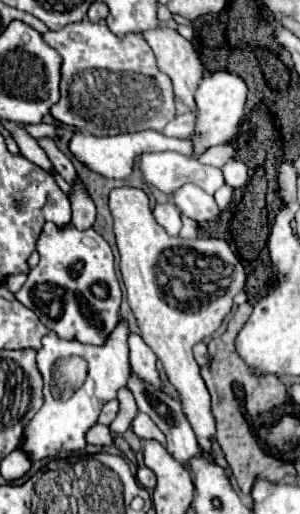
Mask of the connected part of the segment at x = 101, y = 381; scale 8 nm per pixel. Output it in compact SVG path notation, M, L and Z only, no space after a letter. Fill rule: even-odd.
M121 321L107 337L107 343L103 347L95 345L83 345L79 341L63 341L55 337L55 333L49 333L43 337L43 347L37 351L37 369L43 375L43 395L45 403L37 411L37 415L25 425L23 429L23 441L21 451L29 457L31 463L41 459L53 459L59 453L65 451L81 451L87 445L87 431L97 423L97 417L101 413L101 407L117 397L117 391L125 387L131 365L127 357L127 323ZM69 357L81 357L87 363L87 377L81 387L63 387L63 379L53 379L57 359L69 359Z

